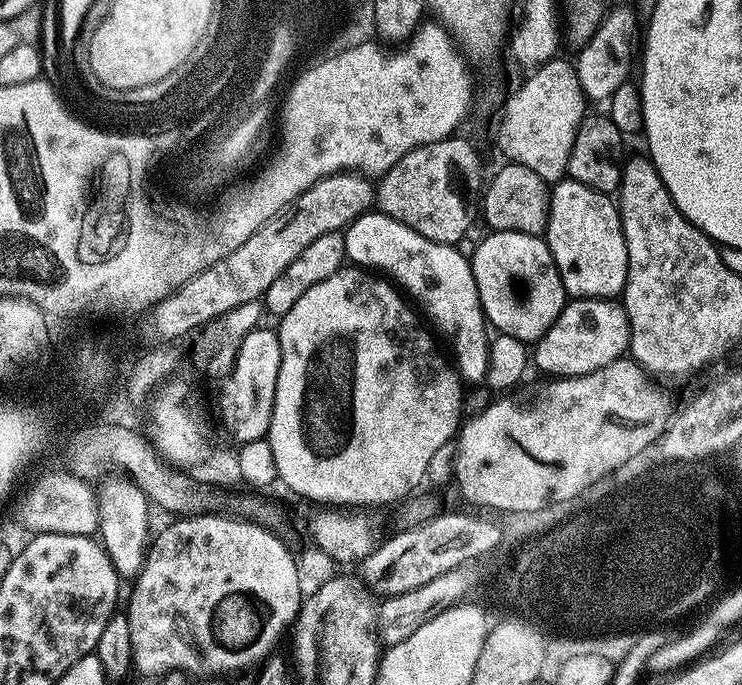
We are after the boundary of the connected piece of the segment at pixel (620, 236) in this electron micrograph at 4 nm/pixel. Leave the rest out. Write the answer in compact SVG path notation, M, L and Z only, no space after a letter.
M567 178L553 183L548 202L546 239L569 297L607 300L623 293L628 280L628 251L620 209L609 193Z

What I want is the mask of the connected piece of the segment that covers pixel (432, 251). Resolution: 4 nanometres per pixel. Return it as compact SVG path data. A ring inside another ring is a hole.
M369 210L357 217L344 228L342 235L345 257L353 265L365 270L375 270L395 281L411 297L415 307L423 313L426 320L428 315L427 323L452 343L451 359L465 383L478 382L487 377L490 370L490 359L488 360L490 325L484 315L484 307L480 305L471 259L465 253L463 256L459 252L461 250L459 247L434 242L410 225L395 220L394 217L387 216L385 212L379 210Z

